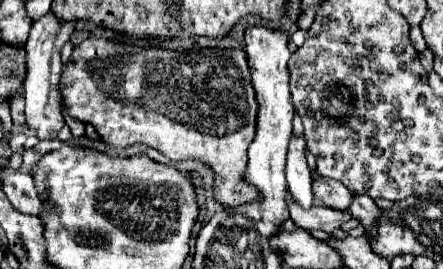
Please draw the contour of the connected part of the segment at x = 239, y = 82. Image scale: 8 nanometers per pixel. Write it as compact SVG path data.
M86 39L74 47L70 61L62 69L60 91L62 103L68 105L68 113L82 123L92 123L106 143L114 147L144 143L160 149L174 161L194 157L208 163L216 173L214 197L226 207L236 207L258 197L258 191L244 181L246 149L254 139L258 103L242 49L202 49L184 53Z

